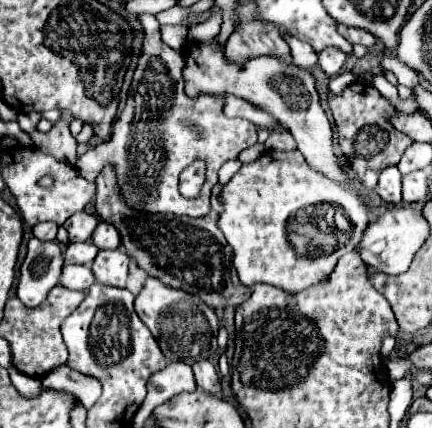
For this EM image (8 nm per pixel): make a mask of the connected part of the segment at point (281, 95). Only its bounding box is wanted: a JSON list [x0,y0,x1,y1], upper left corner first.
[183,39,349,185]

